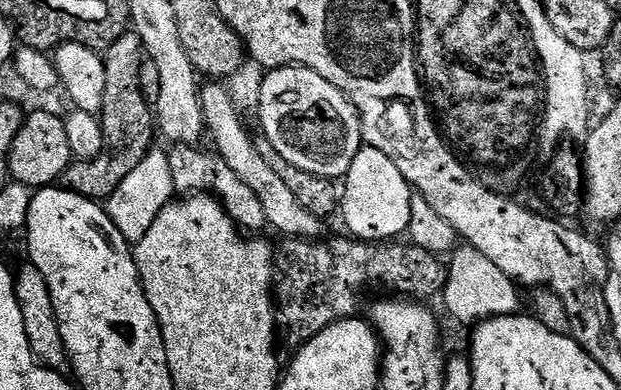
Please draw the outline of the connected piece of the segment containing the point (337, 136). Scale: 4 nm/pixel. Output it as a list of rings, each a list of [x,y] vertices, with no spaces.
[[[282,66],[280,70],[270,71],[266,77],[267,79],[264,80],[263,87],[259,90],[259,122],[263,125],[264,136],[267,137],[264,138],[266,145],[272,146],[282,158],[289,160],[289,164],[293,164],[305,172],[313,172],[317,176],[332,180],[342,179],[349,172],[349,168],[353,164],[357,152],[363,149],[365,145],[363,141],[363,123],[359,116],[359,109],[336,86],[329,84],[329,80],[325,80],[325,76],[321,76],[304,66]]]

